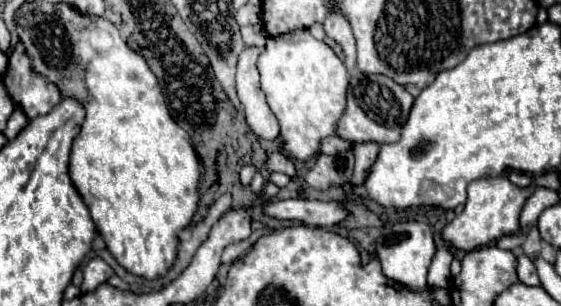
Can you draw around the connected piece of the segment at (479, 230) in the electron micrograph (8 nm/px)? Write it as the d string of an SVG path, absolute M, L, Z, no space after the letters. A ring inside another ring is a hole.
M505 176L483 178L469 184L469 194L465 208L453 222L447 222L441 230L441 238L455 250L471 252L479 246L485 246L493 240L499 240L507 234L515 234L519 230L519 210L523 202L529 198L533 188L517 188Z

